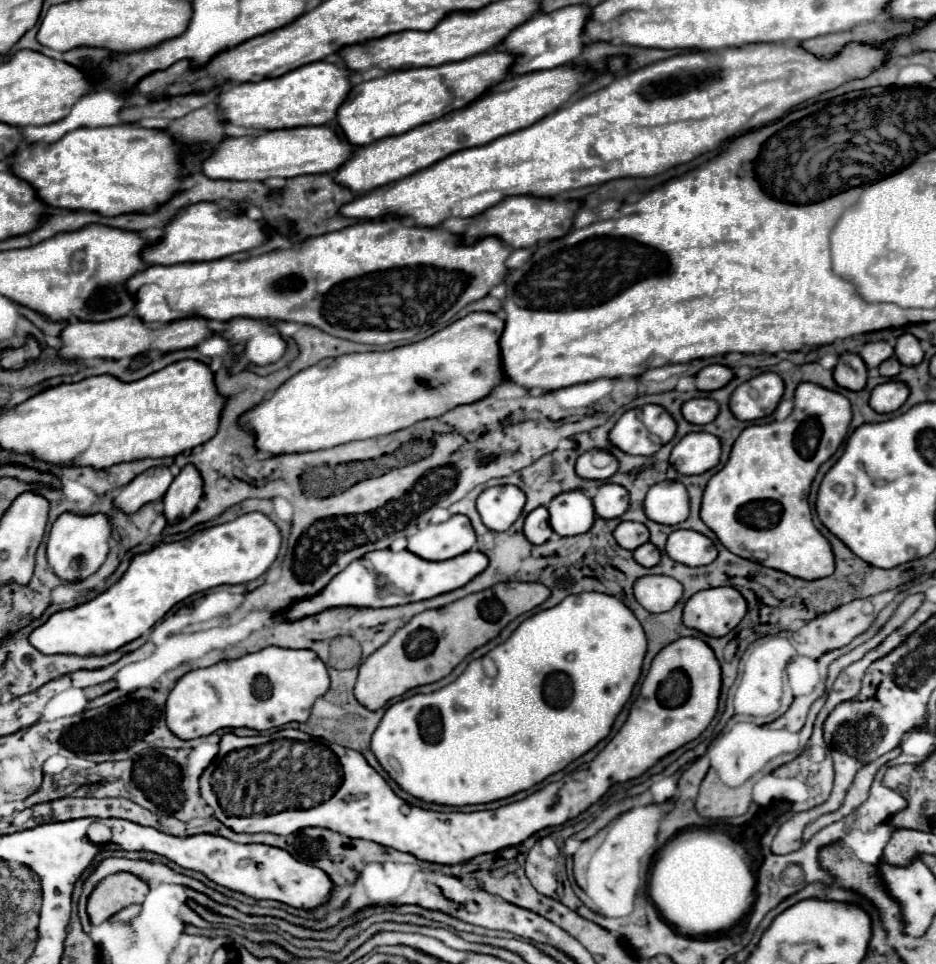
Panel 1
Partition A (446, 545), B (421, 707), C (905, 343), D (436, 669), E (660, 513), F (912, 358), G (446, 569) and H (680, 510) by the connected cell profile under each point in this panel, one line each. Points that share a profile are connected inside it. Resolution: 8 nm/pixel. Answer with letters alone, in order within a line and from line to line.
A
B
C F
D
E H
G

